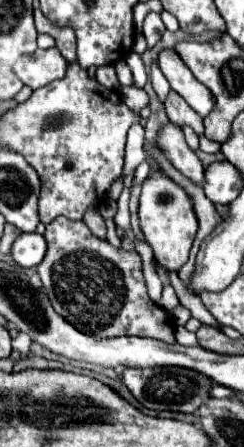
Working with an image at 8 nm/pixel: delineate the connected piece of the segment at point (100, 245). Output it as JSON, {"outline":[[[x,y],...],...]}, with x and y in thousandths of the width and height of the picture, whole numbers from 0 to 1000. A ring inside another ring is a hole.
{"outline":[[[230,485],[189,503],[180,521],[197,539],[197,562],[156,593],[156,615],[180,633],[180,651],[238,705],[254,705],[287,727],[303,727],[328,745],[352,745],[393,758],[459,758],[500,749],[566,749],[623,754],[672,767],[721,767],[713,723],[689,696],[648,687],[598,655],[598,633],[582,620],[582,584],[557,562],[508,562],[443,544],[443,535],[410,535],[377,526],[377,517],[336,494],[287,494],[270,485]]]}

